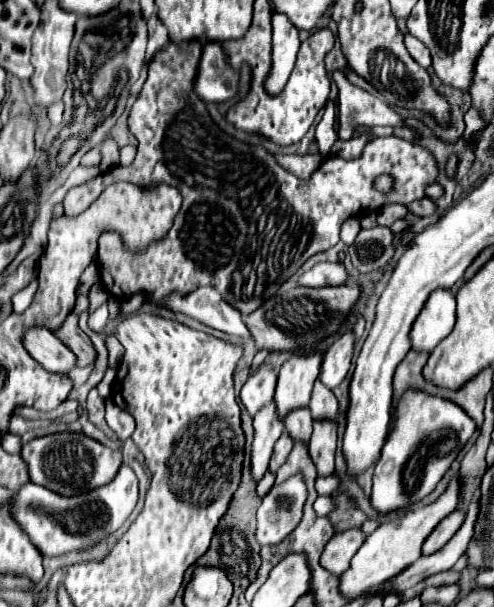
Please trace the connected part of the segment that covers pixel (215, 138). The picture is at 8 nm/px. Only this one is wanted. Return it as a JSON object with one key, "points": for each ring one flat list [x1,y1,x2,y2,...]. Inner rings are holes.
{"points":[[169,42,165,50,159,50,153,60,149,62,149,76,143,84,143,90,129,114,129,128,137,136,137,158,131,166,115,166,89,182,73,186,63,204,65,216,75,218,109,186,115,182,131,182,137,186,155,186,155,184,169,184,179,188,183,194,183,206,175,218,169,236,163,242,151,244,145,252,127,252,123,242,117,234,103,234,99,238,99,276,107,292,117,298,127,300,129,296,143,294,153,302,157,308,165,308,167,294,189,294,201,286,213,286,227,304,237,308,243,316,255,312,267,298,271,298,279,286,289,280,311,256,317,252,325,252,339,242,341,224,357,216,359,212,371,212,373,208,379,210,387,204,405,204,409,206,413,200,425,198,425,188,437,180,439,166,435,156,409,140,387,136,375,138,367,144,361,158,357,160,343,160,337,156,329,156,323,160,323,166,315,170,311,182,299,182,293,174,285,172,273,154,269,154,263,146,243,144,217,128,217,124,209,118,205,110,205,102,193,92,193,80,197,74,197,64,201,58,201,42],[163,86,171,86,171,90,179,98,179,106,175,110,163,112,159,108,159,92],[377,172,389,172,395,178,395,190,391,194,379,194,373,190,373,178],[251,240,251,254,247,254,247,270,239,270,241,260,245,258,245,244]]}

